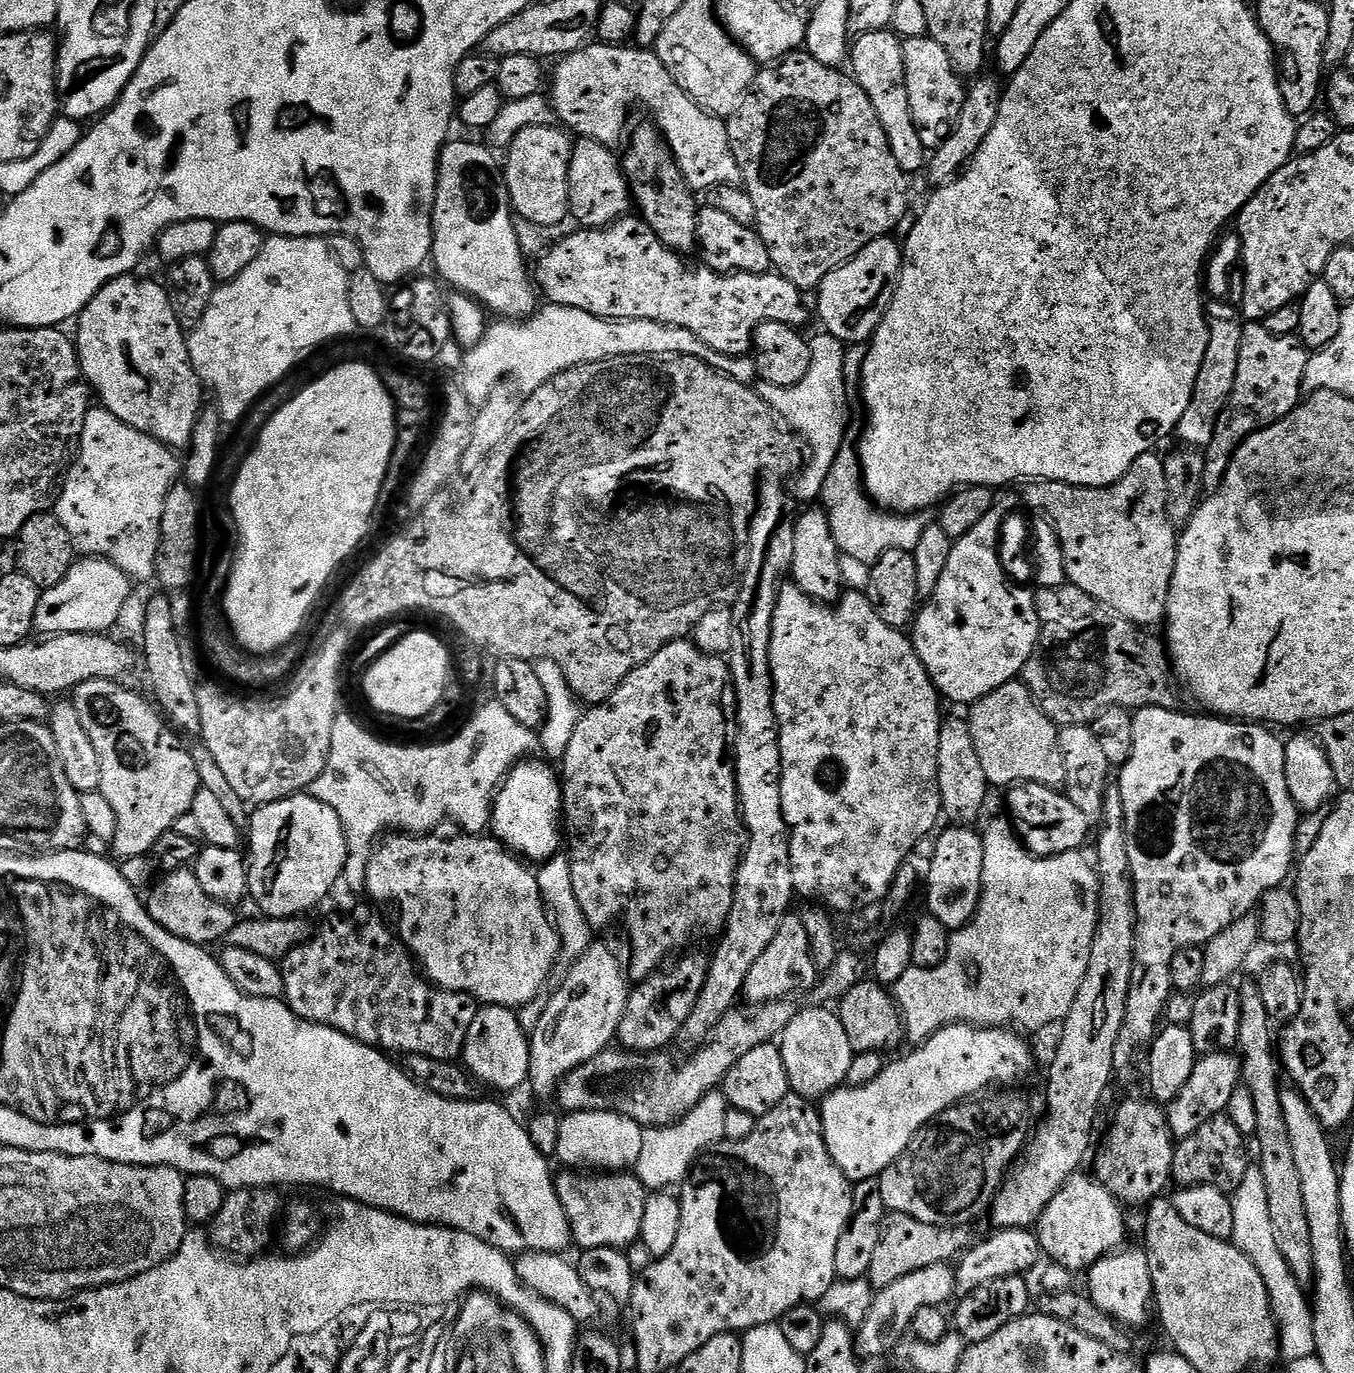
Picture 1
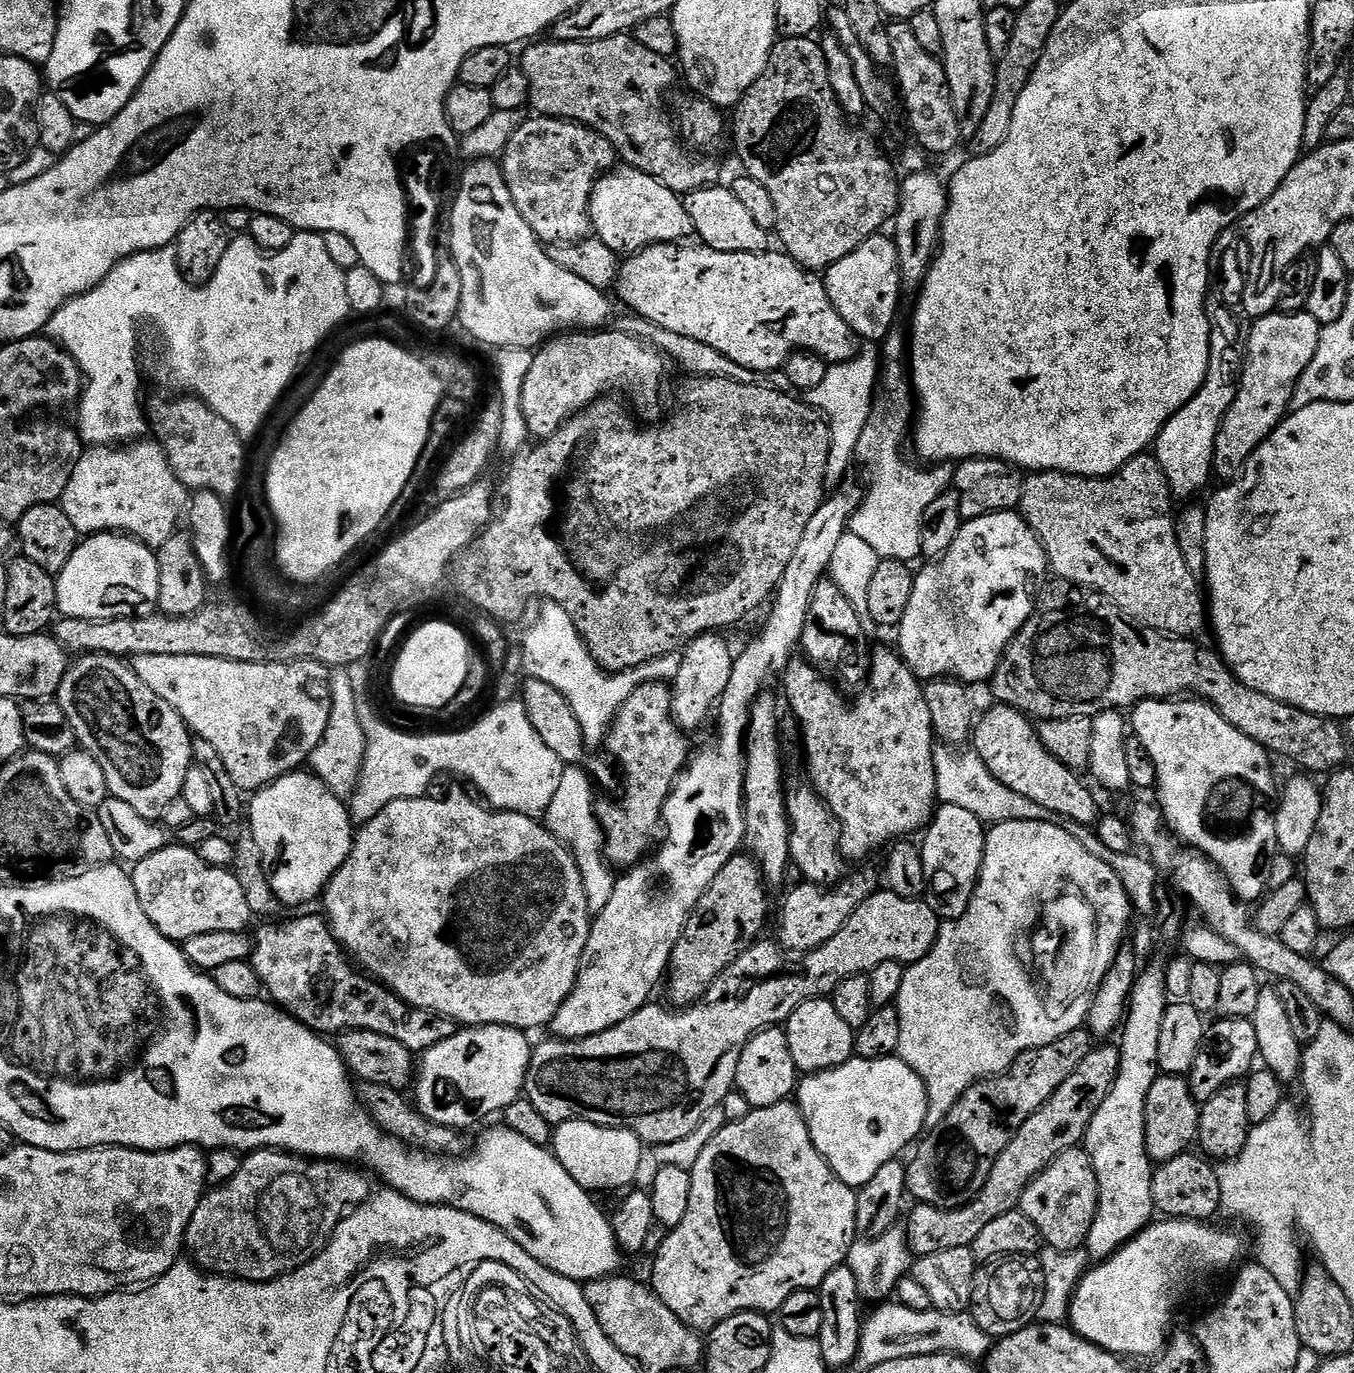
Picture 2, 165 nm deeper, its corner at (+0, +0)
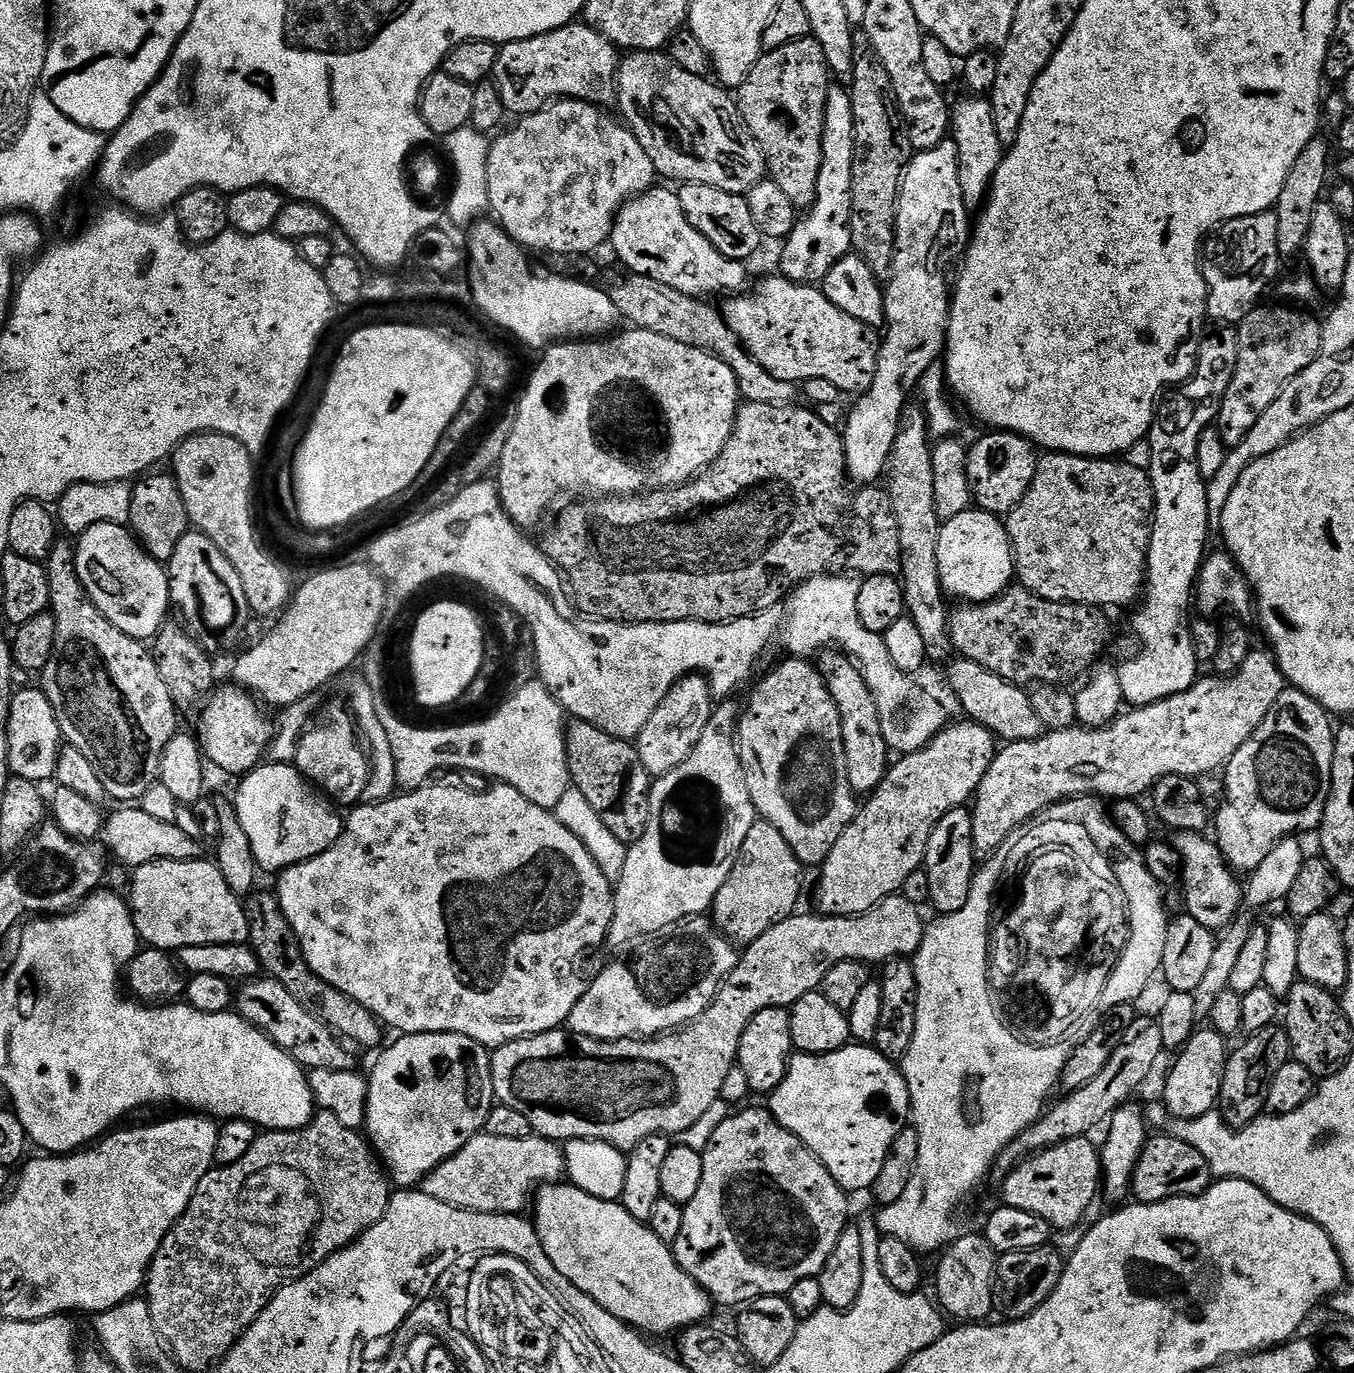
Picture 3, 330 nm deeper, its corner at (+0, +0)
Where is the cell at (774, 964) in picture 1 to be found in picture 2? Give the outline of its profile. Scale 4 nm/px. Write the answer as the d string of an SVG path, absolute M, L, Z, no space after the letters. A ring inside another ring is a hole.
M864 876L858 877L857 880L848 879L841 879L835 887L800 882L797 888L792 888L785 894L784 905L780 908L780 937L778 937L778 943L785 953L813 952L814 949L830 942L830 938L834 938L834 934L838 934L838 930L846 926L850 914L854 914L854 910L874 888Z

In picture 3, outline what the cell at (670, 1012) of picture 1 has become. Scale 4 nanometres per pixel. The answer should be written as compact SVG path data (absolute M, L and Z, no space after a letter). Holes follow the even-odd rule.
M757 819L756 824L750 826L750 834L746 834L746 842L742 842L740 856L712 903L710 916L717 929L737 945L747 946L766 934L770 926L778 926L778 922L797 911L800 871L800 859L790 850L786 838L782 838L770 822Z

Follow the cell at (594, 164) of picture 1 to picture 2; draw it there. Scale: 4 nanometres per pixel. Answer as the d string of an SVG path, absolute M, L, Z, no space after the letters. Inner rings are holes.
M617 166L611 172L605 172L594 186L588 213L592 219L592 232L595 239L606 242L610 250L628 258L656 245L687 241L684 239L693 235L690 214L686 214L686 206L678 193L662 186L662 182L658 182L653 176L637 168Z

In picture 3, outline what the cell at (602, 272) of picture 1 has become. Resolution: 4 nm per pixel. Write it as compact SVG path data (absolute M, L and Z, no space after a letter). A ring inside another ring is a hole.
M783 274L768 276L760 284L756 294L736 294L725 299L722 305L724 320L734 330L734 334L743 342L749 353L774 378L782 378L793 382L803 382L810 378L826 378L826 382L834 382L841 394L856 392L863 394L874 382L874 374L878 366L881 337L877 329L869 324L858 322L858 318L850 318L819 287L811 284L795 284Z

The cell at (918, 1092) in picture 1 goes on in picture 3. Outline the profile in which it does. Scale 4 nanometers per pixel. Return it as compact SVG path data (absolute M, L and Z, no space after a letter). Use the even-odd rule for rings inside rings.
M864 1042L849 1043L848 1047L824 1056L793 1055L788 1061L786 1078L782 1078L767 1100L773 1118L794 1133L849 1194L867 1193L871 1189L882 1170L882 1162L886 1162L886 1154L890 1154L894 1138L898 1138L898 1134L909 1123L912 1110L912 1099L903 1071L874 1046Z

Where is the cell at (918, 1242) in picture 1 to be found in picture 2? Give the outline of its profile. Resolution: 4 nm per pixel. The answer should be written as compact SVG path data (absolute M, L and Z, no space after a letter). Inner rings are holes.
M1112 1042L1101 1044L1104 1044L1101 1048L1100 1045L1093 1047L1092 1052L1086 1054L1086 1058L1082 1058L1082 1066L1078 1066L1078 1070L1074 1070L1074 1074L1070 1074L1070 1078L1066 1078L1066 1082L1062 1082L1062 1086L1058 1086L1058 1090L1054 1090L1052 1097L1038 1111L1030 1114L1030 1118L1026 1118L1026 1122L1022 1122L1022 1126L1018 1130L1018 1134L1014 1134L1010 1146L1006 1146L1006 1150L1002 1150L1002 1154L998 1154L998 1158L990 1170L990 1178L986 1178L984 1188L975 1200L971 1200L969 1204L963 1204L961 1208L935 1208L922 1203L915 1205L916 1209L909 1214L908 1224L906 1223L908 1248L913 1257L929 1256L942 1250L971 1248L974 1238L978 1238L979 1232L989 1222L994 1222L994 1218L1002 1218L1002 1214L1019 1209L1020 1199L1026 1186L1030 1186L1032 1179L1043 1168L1048 1168L1050 1162L1054 1162L1054 1158L1058 1158L1058 1154L1077 1147L1083 1141L1086 1130L1090 1126L1090 1118L1094 1118L1098 1106L1102 1106L1102 1102L1106 1102L1106 1094L1110 1094L1110 1090L1114 1086L1114 1078L1118 1074L1120 1065L1119 1047Z

